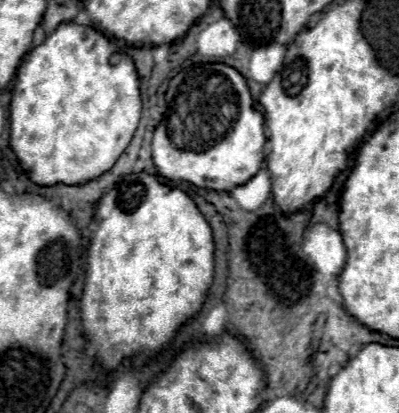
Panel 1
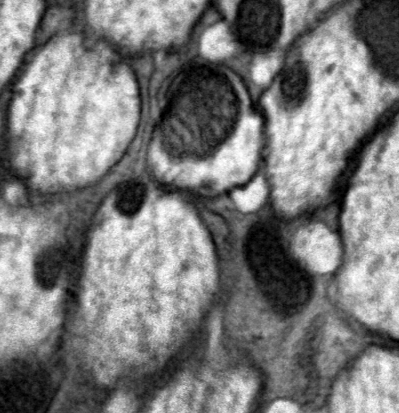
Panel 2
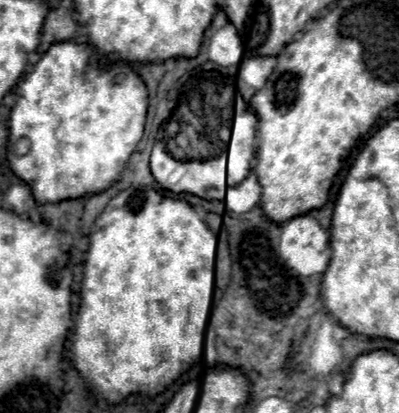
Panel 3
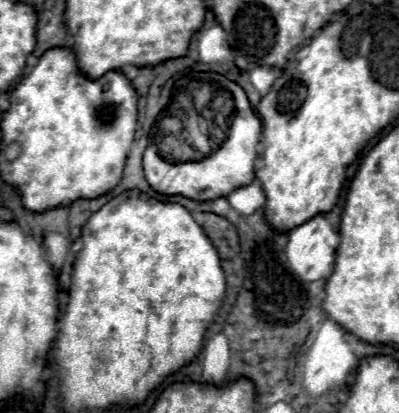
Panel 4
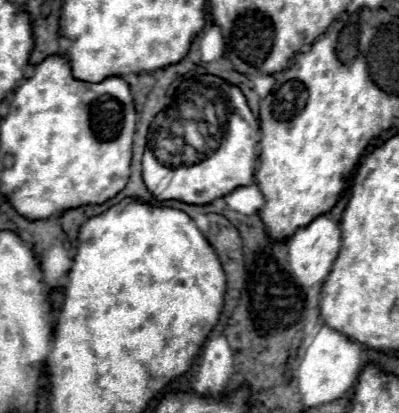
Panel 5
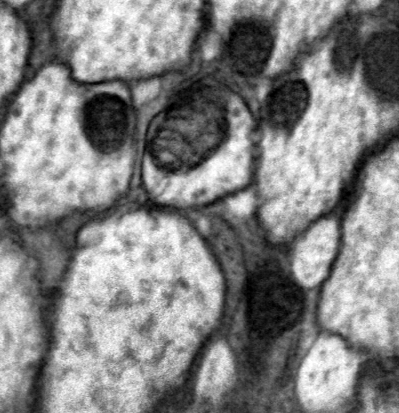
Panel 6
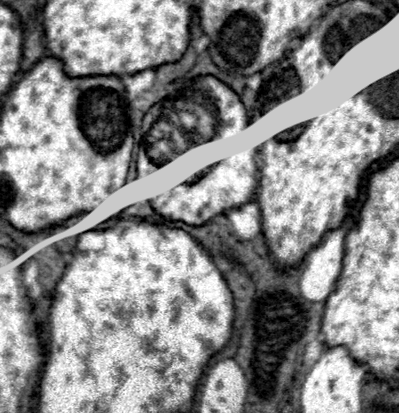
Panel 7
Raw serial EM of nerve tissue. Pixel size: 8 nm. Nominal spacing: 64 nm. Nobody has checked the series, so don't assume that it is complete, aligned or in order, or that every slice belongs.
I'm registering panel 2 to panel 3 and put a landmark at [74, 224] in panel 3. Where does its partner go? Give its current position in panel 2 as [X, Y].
[69, 223]

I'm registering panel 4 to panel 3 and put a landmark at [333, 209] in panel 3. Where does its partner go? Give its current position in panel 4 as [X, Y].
[340, 211]

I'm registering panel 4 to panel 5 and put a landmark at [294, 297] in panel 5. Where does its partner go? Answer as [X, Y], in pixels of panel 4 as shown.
[294, 297]

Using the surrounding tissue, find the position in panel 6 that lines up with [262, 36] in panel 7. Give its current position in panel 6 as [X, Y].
[271, 51]

